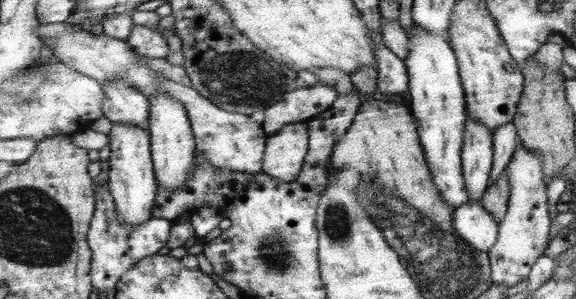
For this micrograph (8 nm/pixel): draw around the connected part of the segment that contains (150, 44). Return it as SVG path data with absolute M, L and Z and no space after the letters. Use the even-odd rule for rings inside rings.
M141 24L132 25L127 43L138 55L150 58L165 59L170 53L166 38L154 29Z

